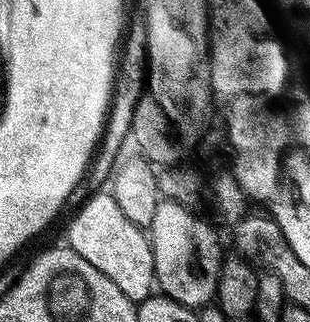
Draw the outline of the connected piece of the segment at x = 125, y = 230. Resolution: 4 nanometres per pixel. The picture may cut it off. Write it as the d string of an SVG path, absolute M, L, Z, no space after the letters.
M95 193L95 196L72 217L67 239L66 242L72 251L85 257L85 261L89 261L89 265L93 265L93 269L101 269L101 273L105 273L105 277L109 277L109 281L113 281L113 285L117 285L117 289L121 289L121 293L125 293L125 297L132 299L136 305L142 303L144 299L148 299L156 290L151 240L145 234L144 228L133 225L133 221L129 221L129 217L125 217L125 213L121 213L117 201L109 193Z

